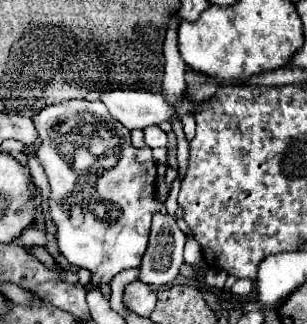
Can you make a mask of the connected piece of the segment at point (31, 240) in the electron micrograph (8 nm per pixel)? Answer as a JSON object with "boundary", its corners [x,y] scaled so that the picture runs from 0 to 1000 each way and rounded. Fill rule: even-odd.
{"boundary":[[[94,701],[81,713],[75,713],[62,728],[62,738],[85,759],[130,759],[153,765],[153,741],[143,719],[117,707],[114,701]]]}

